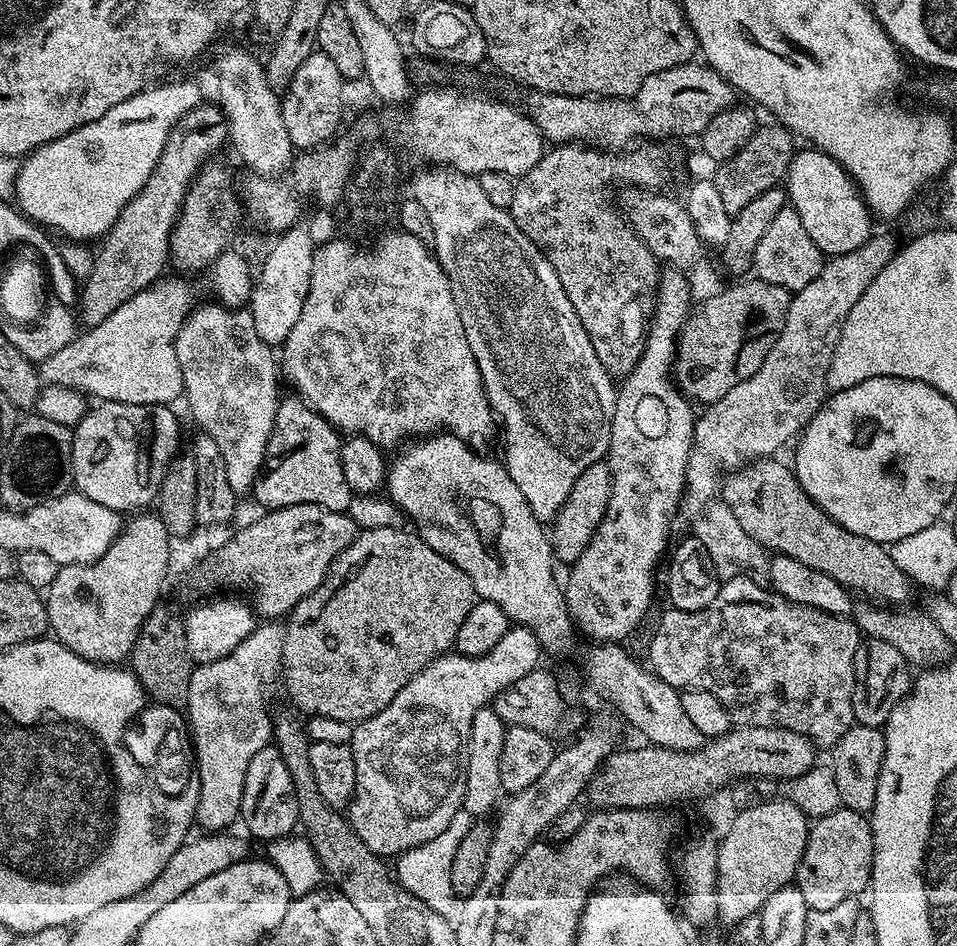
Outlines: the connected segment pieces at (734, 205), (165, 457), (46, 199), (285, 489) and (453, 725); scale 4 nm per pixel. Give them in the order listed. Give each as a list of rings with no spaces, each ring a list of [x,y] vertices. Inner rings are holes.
[[[771,122],[765,126],[757,127],[750,142],[734,154],[734,158],[723,161],[720,168],[714,173],[714,179],[718,186],[718,194],[722,197],[722,203],[726,205],[726,210],[731,216],[737,216],[742,210],[742,206],[752,202],[758,194],[779,185],[787,177],[788,167],[794,155],[792,148],[793,133],[779,122]]]
[[[105,400],[95,406],[97,408],[89,407],[85,411],[72,433],[72,482],[75,491],[90,498],[90,502],[98,502],[121,514],[147,509],[144,507],[159,497],[162,478],[177,455],[176,447],[180,444],[179,418],[171,412],[171,407],[163,404],[127,404]]]
[[[192,80],[152,87],[118,102],[118,106],[110,106],[102,118],[50,140],[23,157],[16,173],[14,200],[29,220],[69,236],[72,242],[96,242],[112,229],[118,214],[142,190],[158,158],[162,158],[172,127],[202,103],[200,88]]]
[[[287,396],[276,407],[274,426],[264,455],[264,466],[256,477],[256,483],[252,485],[251,495],[256,496],[264,510],[317,504],[326,510],[347,512],[354,493],[342,470],[341,433],[299,396]]]
[[[523,626],[509,627],[508,632],[502,638],[502,642],[498,642],[498,646],[494,646],[494,650],[490,650],[486,654],[481,656],[461,656],[459,654],[437,656],[413,680],[406,682],[406,686],[402,686],[402,690],[398,690],[395,698],[382,711],[373,716],[367,716],[365,720],[359,721],[351,729],[353,732],[352,740],[350,739],[350,747],[352,749],[352,757],[354,758],[354,770],[356,771],[356,789],[352,795],[352,800],[348,803],[346,819],[358,834],[358,838],[362,838],[362,842],[366,842],[366,846],[370,846],[372,852],[375,852],[381,858],[389,858],[388,856],[392,855],[392,857],[395,857],[399,853],[408,851],[409,848],[417,848],[420,844],[430,842],[430,838],[438,838],[438,834],[442,834],[448,829],[450,818],[454,818],[454,814],[461,811],[464,802],[466,766],[468,765],[468,739],[470,738],[472,723],[474,722],[474,714],[479,708],[491,705],[495,696],[503,688],[509,688],[511,684],[518,682],[518,678],[537,671],[539,664],[536,663],[539,662],[540,656],[542,657],[542,649],[539,642],[533,637],[530,629]]]

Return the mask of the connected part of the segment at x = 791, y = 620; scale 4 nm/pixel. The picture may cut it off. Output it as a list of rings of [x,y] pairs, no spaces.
[[[743,575],[723,581],[714,602],[710,602],[710,606],[706,606],[702,610],[683,612],[674,607],[669,607],[667,609],[668,613],[657,622],[656,633],[653,634],[652,641],[648,644],[649,661],[647,660],[647,663],[658,678],[662,678],[677,690],[701,688],[715,694],[718,702],[722,702],[722,706],[728,708],[728,715],[732,717],[737,725],[749,724],[750,726],[770,726],[771,728],[794,730],[795,732],[801,732],[803,736],[807,736],[816,745],[817,749],[831,750],[838,742],[838,738],[842,738],[842,734],[846,734],[846,730],[850,730],[854,723],[854,710],[852,709],[854,658],[862,639],[862,633],[856,627],[855,619],[848,616],[835,616],[810,606],[789,604],[784,597],[772,591],[771,587],[765,586],[763,583],[761,583],[762,585],[755,584],[752,580],[755,579]]]

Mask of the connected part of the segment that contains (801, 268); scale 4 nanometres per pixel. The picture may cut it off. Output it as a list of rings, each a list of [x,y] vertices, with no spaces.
[[[786,206],[774,214],[774,222],[766,226],[766,234],[758,241],[758,250],[754,250],[752,268],[755,275],[766,282],[774,282],[774,286],[782,286],[788,292],[795,293],[809,285],[818,277],[826,257],[818,246],[814,246],[814,238],[802,226],[802,218],[791,206]]]

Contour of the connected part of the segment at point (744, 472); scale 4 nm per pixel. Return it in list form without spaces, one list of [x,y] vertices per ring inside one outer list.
[[[765,458],[753,460],[745,466],[729,471],[723,477],[719,487],[719,499],[726,506],[730,506],[734,518],[742,525],[742,530],[750,534],[761,546],[772,554],[798,558],[805,566],[814,566],[814,570],[822,570],[822,574],[830,574],[843,588],[859,594],[872,602],[883,602],[888,606],[904,606],[912,596],[914,585],[898,566],[894,566],[891,551],[885,545],[874,542],[870,538],[862,538],[850,530],[846,530],[834,518],[827,514],[808,497],[798,482],[795,471],[783,464],[780,458]]]

